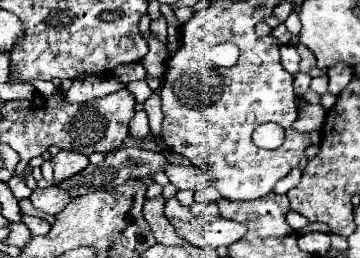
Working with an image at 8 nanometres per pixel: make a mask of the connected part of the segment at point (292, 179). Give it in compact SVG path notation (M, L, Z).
M295 166L283 180L279 180L279 184L273 188L273 192L277 192L277 194L285 194L287 190L295 188L295 186L299 184L299 180L301 180L301 168Z

